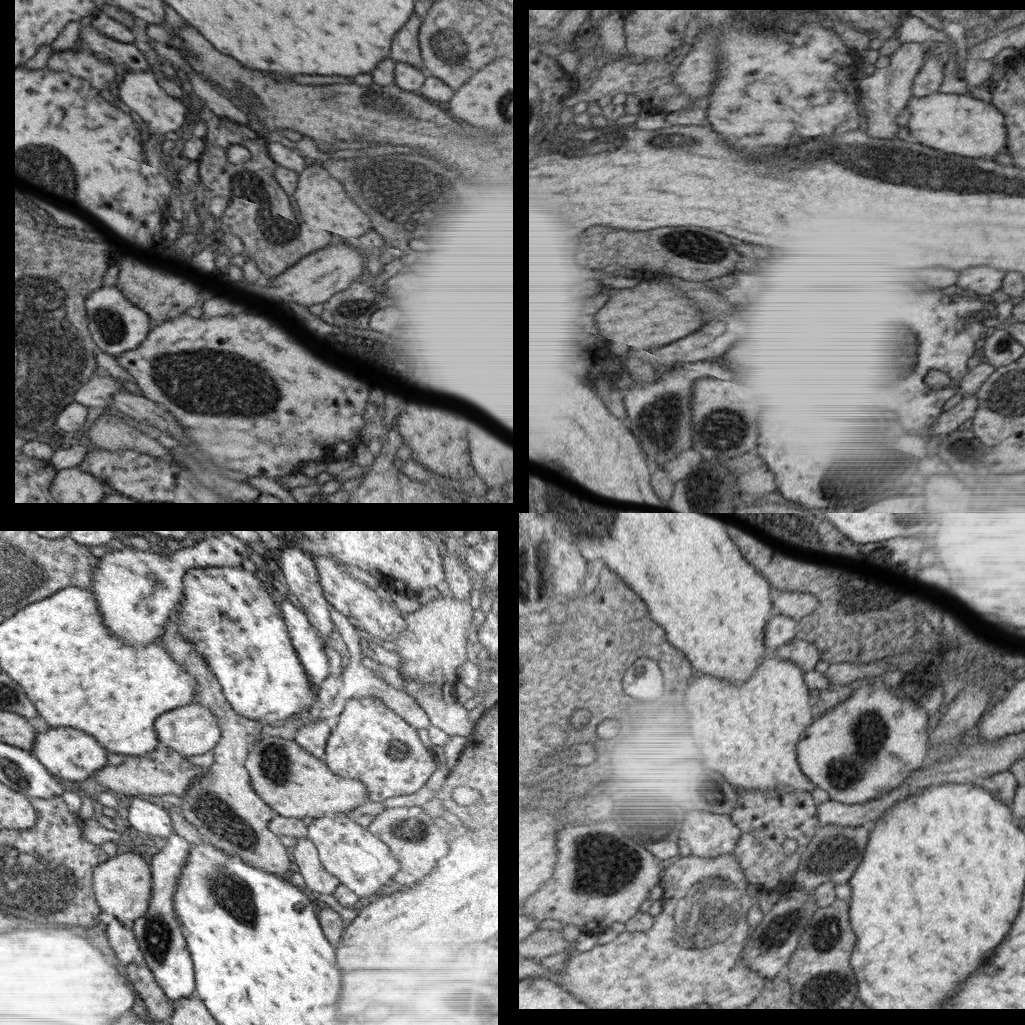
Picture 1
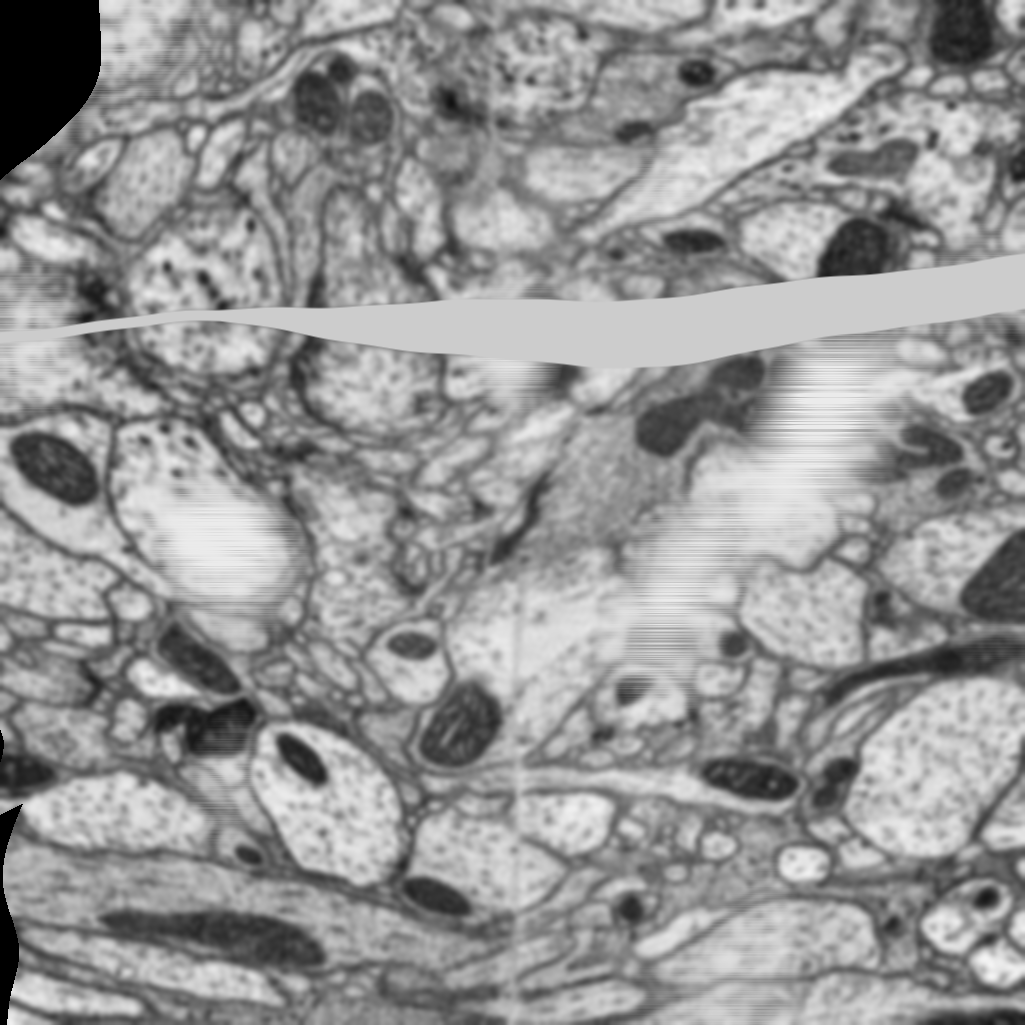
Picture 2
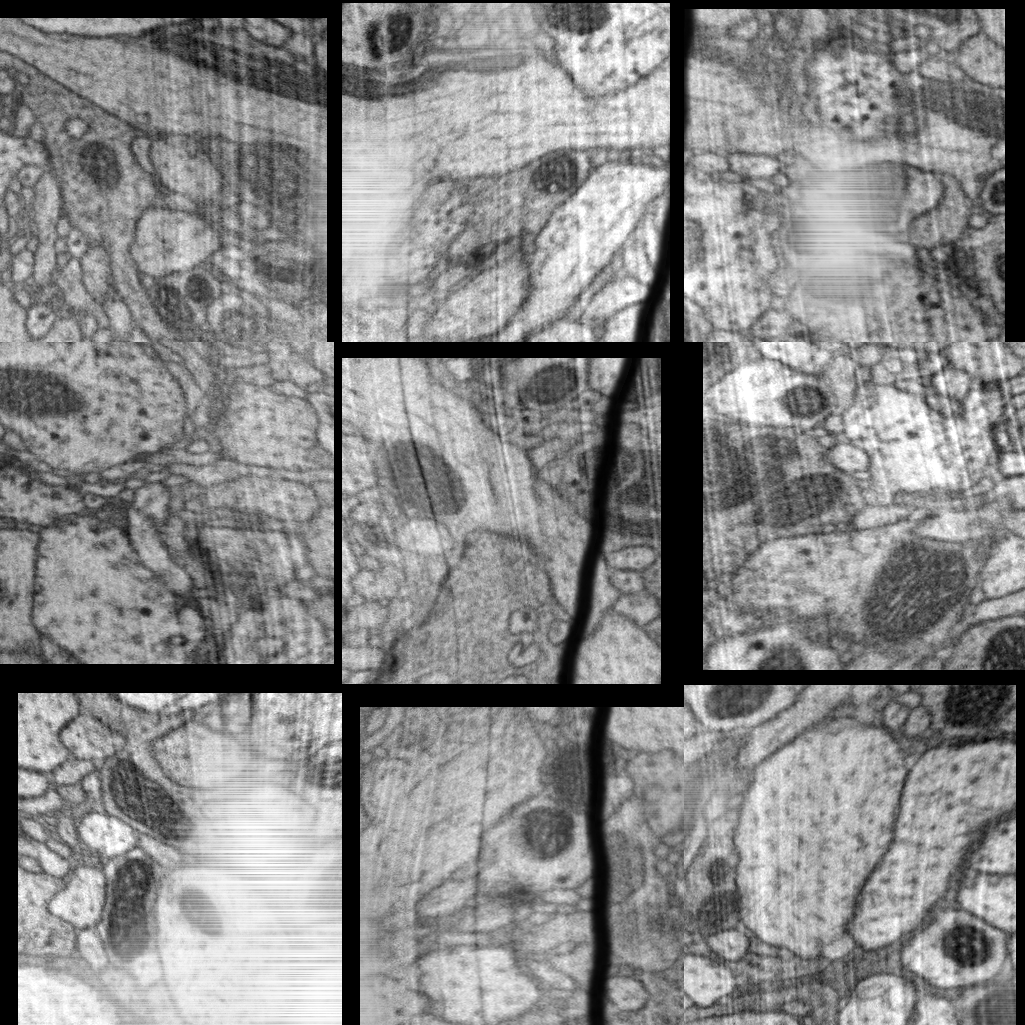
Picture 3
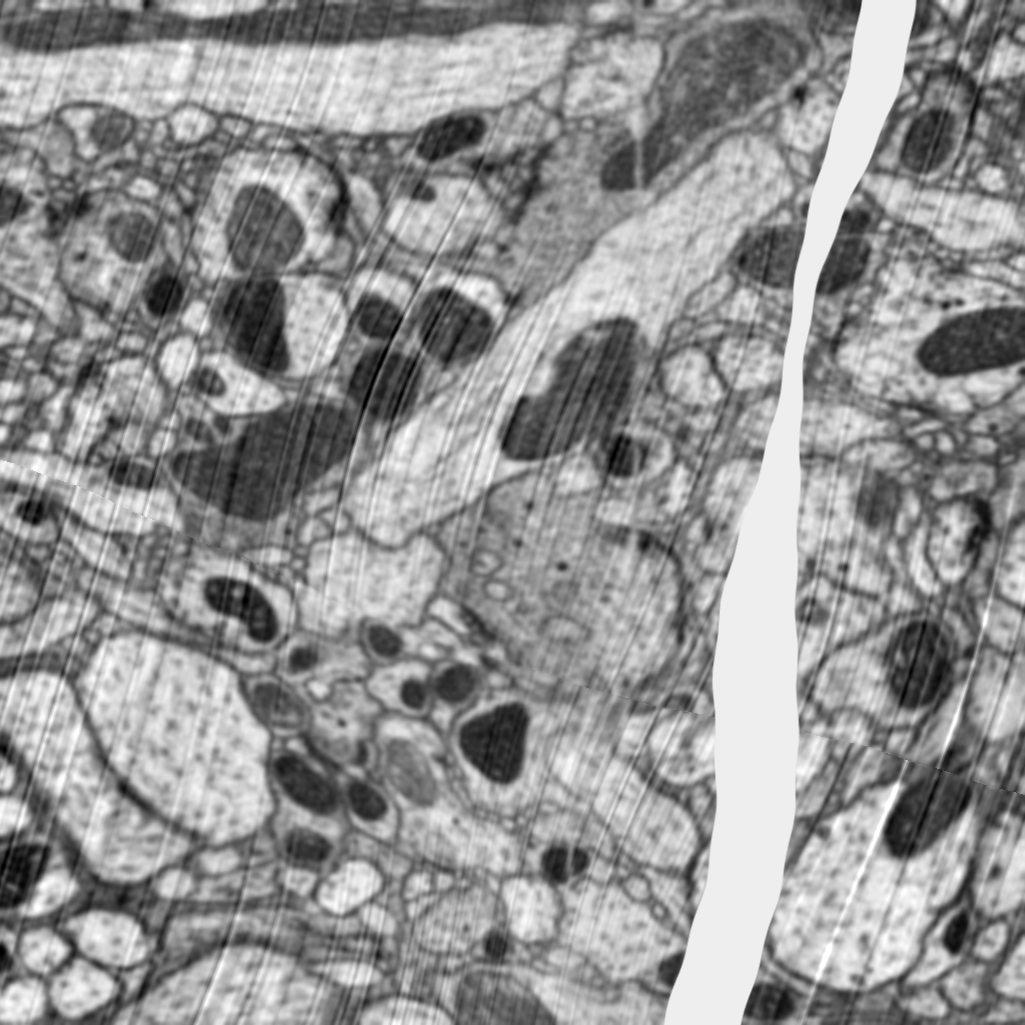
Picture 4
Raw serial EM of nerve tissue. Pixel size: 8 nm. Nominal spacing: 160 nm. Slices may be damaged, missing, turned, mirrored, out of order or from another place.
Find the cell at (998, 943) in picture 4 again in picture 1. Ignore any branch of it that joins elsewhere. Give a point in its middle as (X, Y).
(121, 938)

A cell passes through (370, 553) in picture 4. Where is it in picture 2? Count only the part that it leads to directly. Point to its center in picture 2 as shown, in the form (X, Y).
(809, 619)

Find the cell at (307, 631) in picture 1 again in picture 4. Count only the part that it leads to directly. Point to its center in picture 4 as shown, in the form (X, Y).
(924, 581)

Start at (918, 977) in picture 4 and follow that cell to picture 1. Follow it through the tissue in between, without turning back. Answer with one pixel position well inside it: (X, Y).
(159, 936)

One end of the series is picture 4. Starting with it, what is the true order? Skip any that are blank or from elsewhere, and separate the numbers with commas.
4, 1, 3, 2

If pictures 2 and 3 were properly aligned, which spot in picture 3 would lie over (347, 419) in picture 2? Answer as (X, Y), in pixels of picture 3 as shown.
(245, 462)

